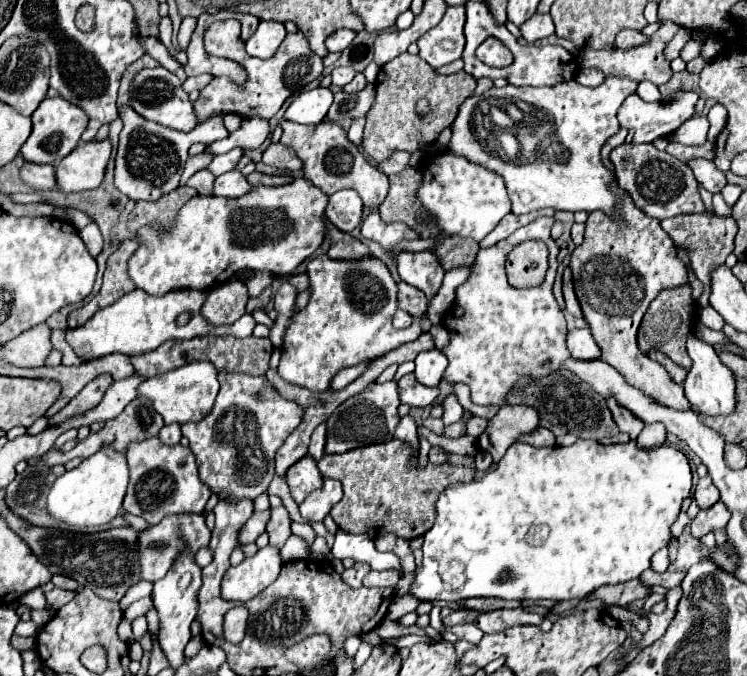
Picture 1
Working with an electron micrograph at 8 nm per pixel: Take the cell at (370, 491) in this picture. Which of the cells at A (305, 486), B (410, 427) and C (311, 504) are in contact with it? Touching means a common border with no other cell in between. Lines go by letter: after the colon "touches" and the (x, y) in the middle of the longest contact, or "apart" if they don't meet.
A: touches (318, 470)
B: touches (405, 441)
C: touches (342, 491)

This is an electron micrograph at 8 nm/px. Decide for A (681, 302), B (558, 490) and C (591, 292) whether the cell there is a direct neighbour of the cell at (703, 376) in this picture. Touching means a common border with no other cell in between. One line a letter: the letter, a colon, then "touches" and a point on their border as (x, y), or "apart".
A: touches (686, 351)
B: apart
C: touches (684, 394)

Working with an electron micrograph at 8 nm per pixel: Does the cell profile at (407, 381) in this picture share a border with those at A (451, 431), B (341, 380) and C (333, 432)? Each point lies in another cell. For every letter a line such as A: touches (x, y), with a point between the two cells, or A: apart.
A: apart
B: apart
C: touches (398, 392)

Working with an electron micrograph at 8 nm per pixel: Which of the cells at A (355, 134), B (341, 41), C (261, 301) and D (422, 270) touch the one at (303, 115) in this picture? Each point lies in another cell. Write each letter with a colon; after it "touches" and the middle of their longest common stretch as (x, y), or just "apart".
A: apart
B: apart
C: apart
D: apart

